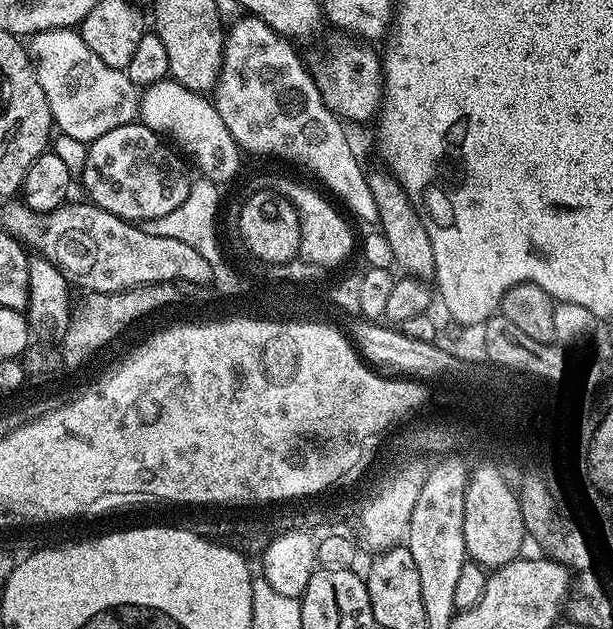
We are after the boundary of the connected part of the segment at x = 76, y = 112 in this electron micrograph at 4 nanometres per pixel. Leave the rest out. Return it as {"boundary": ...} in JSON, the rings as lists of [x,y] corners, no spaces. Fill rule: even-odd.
{"boundary":[[[59,28],[38,32],[30,37],[29,55],[35,65],[37,82],[41,82],[41,90],[45,90],[54,127],[58,131],[60,128],[69,139],[80,140],[80,145],[86,146],[101,138],[101,134],[109,134],[109,130],[117,130],[117,126],[130,124],[138,117],[140,89],[130,81],[124,69],[105,66],[105,62],[85,46],[78,31]]]}

